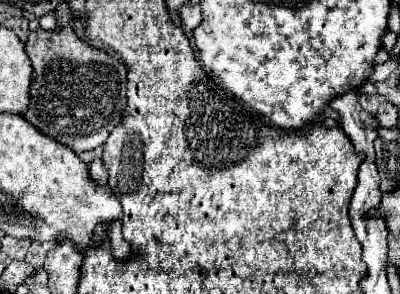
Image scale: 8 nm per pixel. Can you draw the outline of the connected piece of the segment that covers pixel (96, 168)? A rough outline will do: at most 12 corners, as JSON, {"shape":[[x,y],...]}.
{"shape":[[96,159],[90,169],[90,177],[96,183],[108,181],[108,173],[102,159]]}

